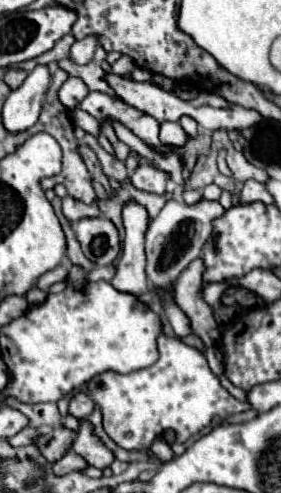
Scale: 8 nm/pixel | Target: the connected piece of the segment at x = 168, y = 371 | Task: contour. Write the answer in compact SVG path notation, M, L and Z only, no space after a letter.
M159 335L157 345L159 345L159 359L151 367L145 367L145 369L139 369L139 371L127 373L127 375L101 373L99 377L95 377L95 381L87 383L87 393L91 395L91 399L97 403L97 407L103 413L103 427L119 447L149 449L151 443L165 429L173 429L177 433L189 431L191 435L195 435L205 425L209 425L215 415L221 419L227 419L233 413L241 413L241 411L249 409L247 403L237 401L227 389L223 389L223 385L219 383L219 377L209 369L207 359L199 349L189 347L183 341L167 337L167 335Z

